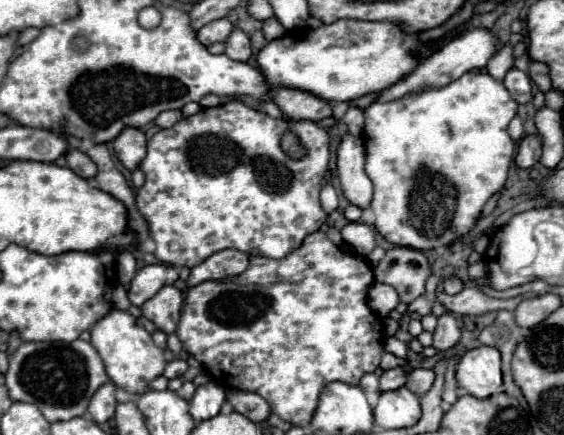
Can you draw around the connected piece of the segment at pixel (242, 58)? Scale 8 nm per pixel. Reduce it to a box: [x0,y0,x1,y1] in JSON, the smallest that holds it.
[226,28,252,62]

